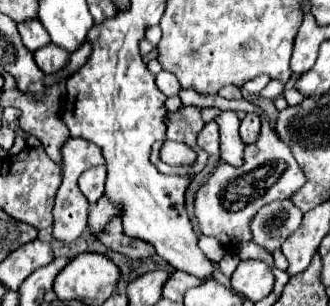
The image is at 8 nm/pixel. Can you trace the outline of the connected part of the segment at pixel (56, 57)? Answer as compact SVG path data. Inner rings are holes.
M52 42L48 46L44 46L42 50L36 50L34 52L34 60L38 64L38 68L44 72L44 74L54 74L58 72L66 60L68 60L68 54L66 50L62 50L60 46L54 46Z

